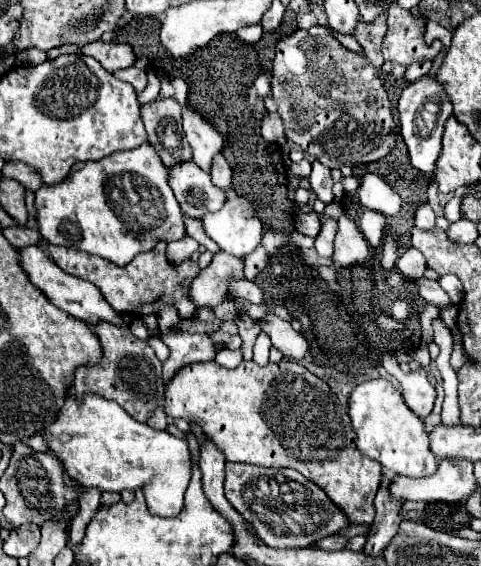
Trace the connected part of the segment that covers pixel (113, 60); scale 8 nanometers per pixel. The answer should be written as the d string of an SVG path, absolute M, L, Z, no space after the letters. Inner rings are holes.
M92 41L82 47L84 55L94 57L106 71L126 69L136 63L136 55L130 45L126 43L104 43L104 41Z

